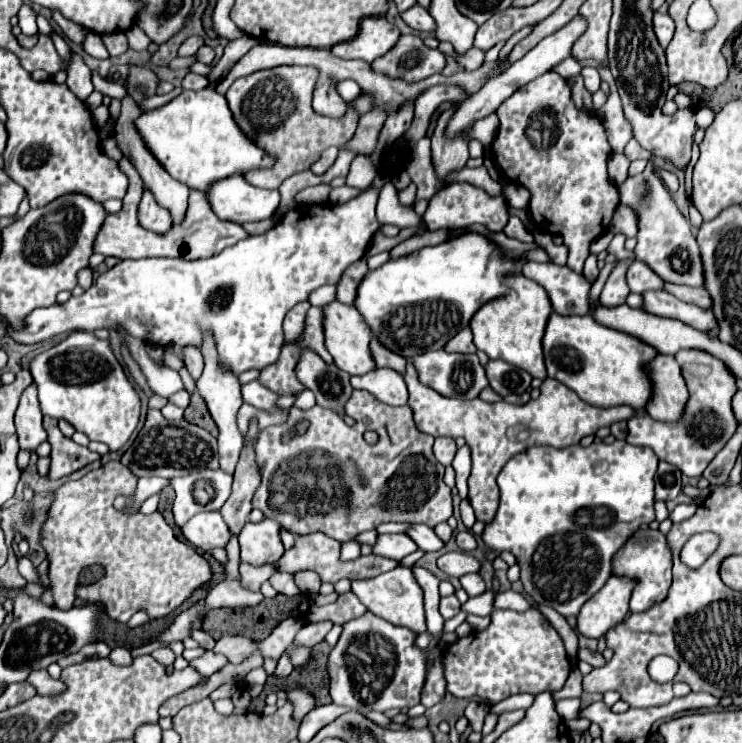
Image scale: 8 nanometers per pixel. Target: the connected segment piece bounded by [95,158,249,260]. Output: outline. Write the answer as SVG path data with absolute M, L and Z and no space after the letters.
M127 158L119 160L119 168L127 174L129 178L129 190L123 198L123 208L117 214L107 214L105 224L101 226L101 232L97 234L97 242L95 242L95 252L103 254L103 256L115 256L119 260L127 260L127 258L149 258L149 256L167 256L167 258L183 258L183 260L199 260L199 258L211 258L219 252L223 252L225 248L237 244L239 240L247 238L249 234L233 224L233 222L223 222L219 220L211 206L205 200L203 192L193 190L189 196L189 208L187 208L187 216L183 220L183 224L171 228L165 236L157 236L149 230L143 230L137 222L137 206L143 194L143 184L141 184L141 176L137 176L137 170L133 168L133 164Z

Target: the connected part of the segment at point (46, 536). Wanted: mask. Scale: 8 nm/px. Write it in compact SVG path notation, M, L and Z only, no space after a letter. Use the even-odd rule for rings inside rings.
M113 460L113 462L107 462L107 464L103 464L101 468L97 468L97 470L91 470L89 474L85 474L81 480L69 480L69 482L65 482L57 492L55 492L55 502L53 502L53 506L51 506L51 510L49 510L49 520L45 522L45 526L43 526L43 538L41 538L41 544L43 544L43 548L45 548L45 552L47 552L47 558L49 558L49 580L51 580L51 590L53 590L53 598L55 598L55 606L57 608L71 608L73 604L75 604L75 600L79 598L79 600L83 600L85 604L103 604L103 608L105 608L105 612L109 614L109 618L113 618L113 620L117 620L117 622L127 622L135 612L139 612L139 610L143 610L143 612L147 612L147 616L149 618L165 618L167 614L171 614L173 610L177 610L197 588L201 588L201 586L205 586L209 580L211 580L211 576L213 576L213 572L211 572L211 566L209 566L209 562L201 556L201 554L197 554L189 544L183 544L183 542L179 542L177 538L175 538L175 534L173 534L173 530L171 530L171 526L163 520L163 516L161 514L151 514L151 516L145 516L145 514L123 514L123 512L119 512L119 510L115 510L113 508L113 498L115 496L131 496L133 494L133 490L135 490L135 486L137 486L137 478L131 474L131 470L129 468L125 468L121 462L117 462L117 460ZM83 570L91 570L91 572L97 572L95 574L95 580L93 582L89 582L89 584L81 584L79 582L79 576L81 576L81 572Z

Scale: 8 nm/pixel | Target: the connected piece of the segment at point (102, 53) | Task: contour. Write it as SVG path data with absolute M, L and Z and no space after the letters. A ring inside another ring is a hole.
M89 32L89 34L87 34L87 38L85 38L85 42L83 42L83 50L85 50L87 54L91 54L93 58L107 58L107 48L105 48L101 36L95 34L95 32Z

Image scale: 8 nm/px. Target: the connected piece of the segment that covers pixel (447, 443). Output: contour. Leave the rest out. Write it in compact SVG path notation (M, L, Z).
M435 438L433 452L435 452L435 458L437 458L443 466L449 466L449 464L453 462L455 452L457 452L455 440L453 440L453 438Z

